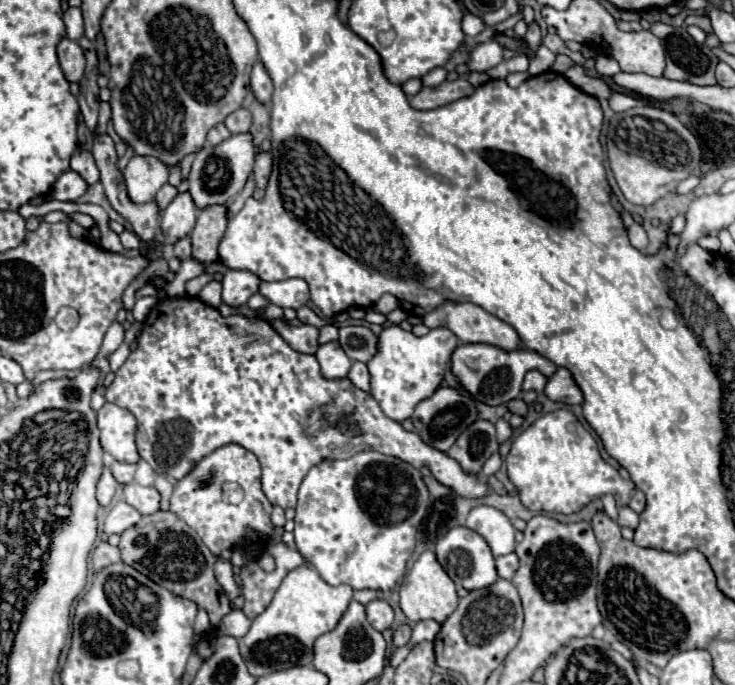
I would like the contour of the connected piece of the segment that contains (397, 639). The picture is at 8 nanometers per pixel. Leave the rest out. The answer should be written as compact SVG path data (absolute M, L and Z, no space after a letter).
M400 625L396 631L394 631L394 645L396 647L402 647L410 641L410 635L412 635L412 627L410 625Z

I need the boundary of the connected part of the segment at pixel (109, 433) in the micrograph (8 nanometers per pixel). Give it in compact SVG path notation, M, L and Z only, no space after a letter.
M106 403L98 411L98 429L100 429L102 449L110 453L116 461L122 461L122 463L140 461L140 455L134 443L136 419L130 411L114 403Z

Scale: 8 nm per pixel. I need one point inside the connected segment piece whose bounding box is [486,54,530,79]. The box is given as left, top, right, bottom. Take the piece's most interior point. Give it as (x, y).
(520, 63)

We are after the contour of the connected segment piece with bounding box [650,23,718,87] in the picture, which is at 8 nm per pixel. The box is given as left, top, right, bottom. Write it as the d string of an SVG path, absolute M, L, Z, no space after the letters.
M654 23L650 29L666 51L666 79L686 81L692 85L714 85L716 55L706 45L698 45L684 27L672 27L666 23Z

